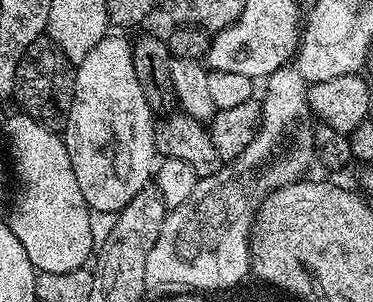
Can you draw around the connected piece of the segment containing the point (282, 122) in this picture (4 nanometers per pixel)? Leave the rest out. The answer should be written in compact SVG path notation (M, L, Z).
M295 65L283 66L266 79L268 87L262 97L260 129L254 140L246 144L244 166L270 166L268 174L276 180L301 181L316 162L314 152L314 115L308 103L309 83L304 81Z

